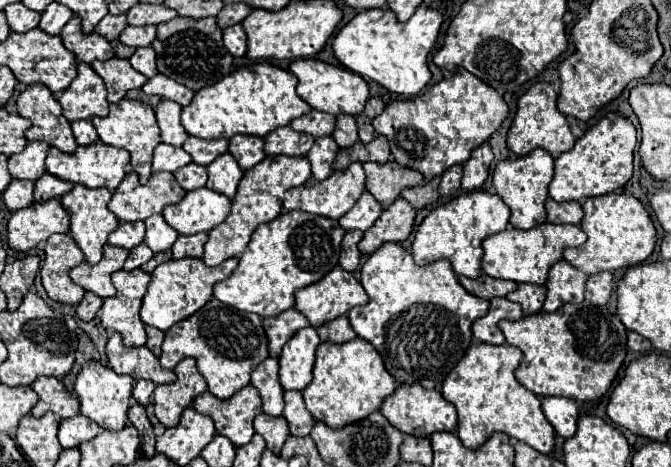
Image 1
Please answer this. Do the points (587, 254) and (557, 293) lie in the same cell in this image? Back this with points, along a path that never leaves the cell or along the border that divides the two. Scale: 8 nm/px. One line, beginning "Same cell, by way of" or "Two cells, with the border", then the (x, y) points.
Two cells, with the border (563, 260), (566, 260), (568, 263), (570, 263), (570, 265), (577, 267), (580, 271), (583, 271), (584, 273), (586, 273), (586, 275), (589, 276)

